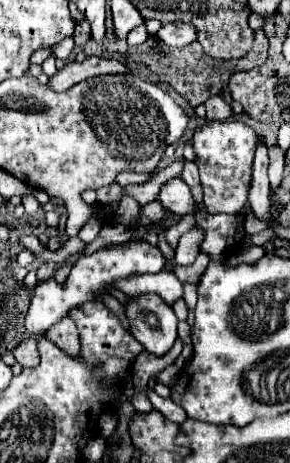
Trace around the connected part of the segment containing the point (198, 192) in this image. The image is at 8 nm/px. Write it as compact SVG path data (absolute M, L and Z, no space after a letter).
M184 161L184 169L182 169L182 179L190 185L192 189L192 197L196 205L202 205L202 189L200 189L200 179L198 179L198 167L192 161Z

